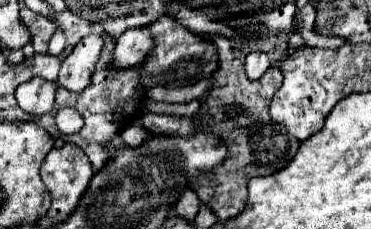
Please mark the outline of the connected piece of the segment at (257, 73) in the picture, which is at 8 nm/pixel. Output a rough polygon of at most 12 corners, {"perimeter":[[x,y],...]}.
{"perimeter":[[250,52],[244,68],[250,80],[258,80],[266,70],[268,54]]}

